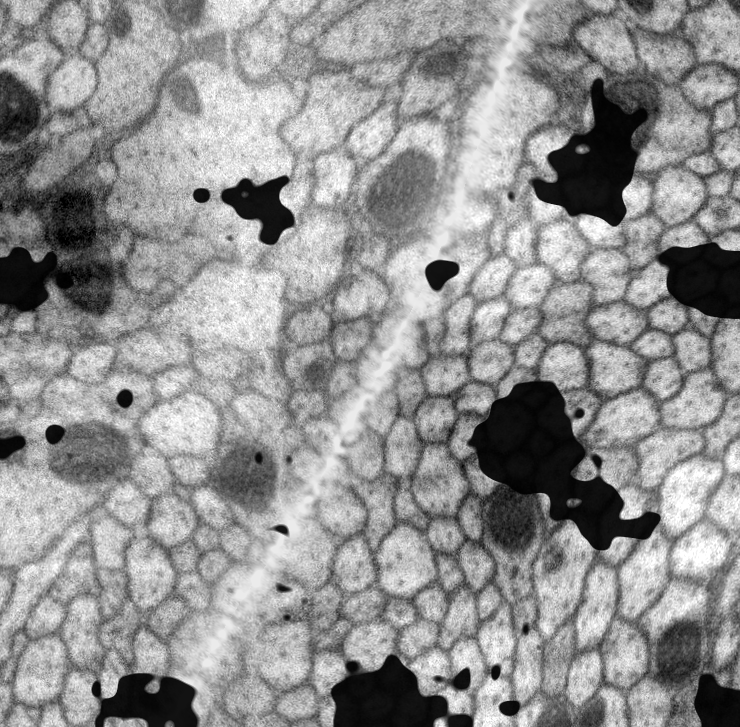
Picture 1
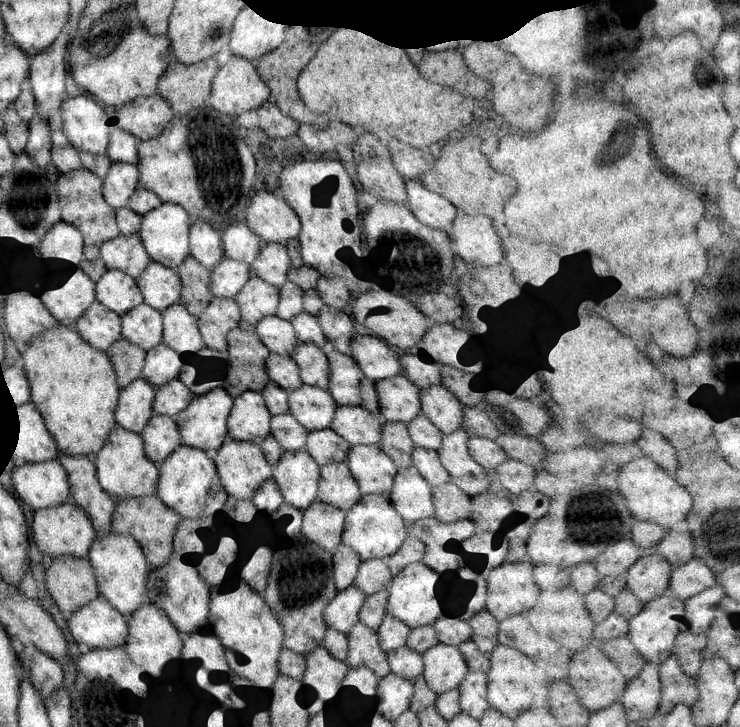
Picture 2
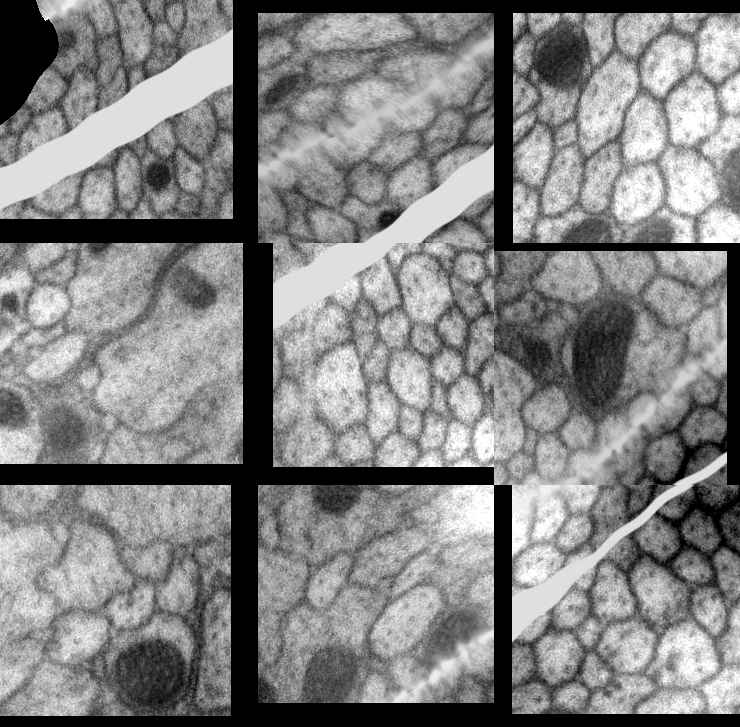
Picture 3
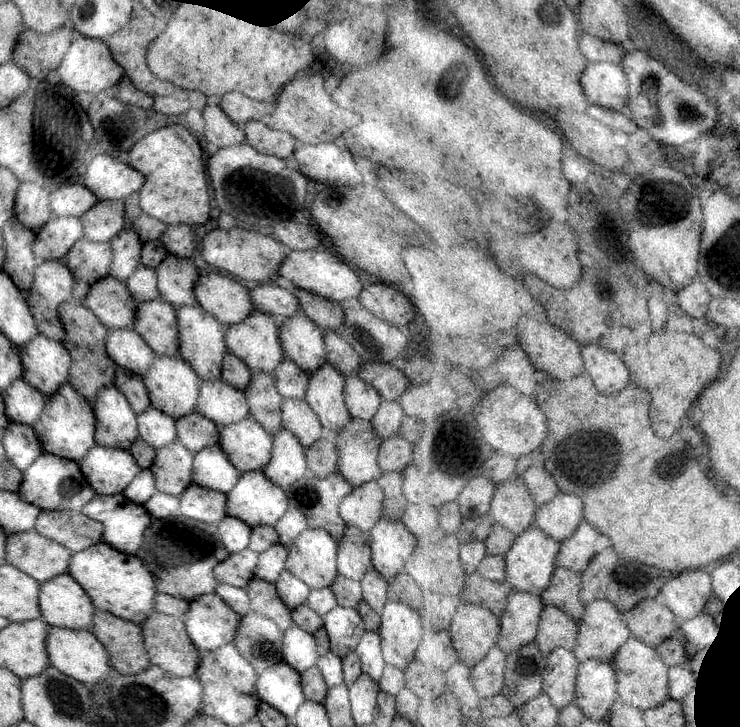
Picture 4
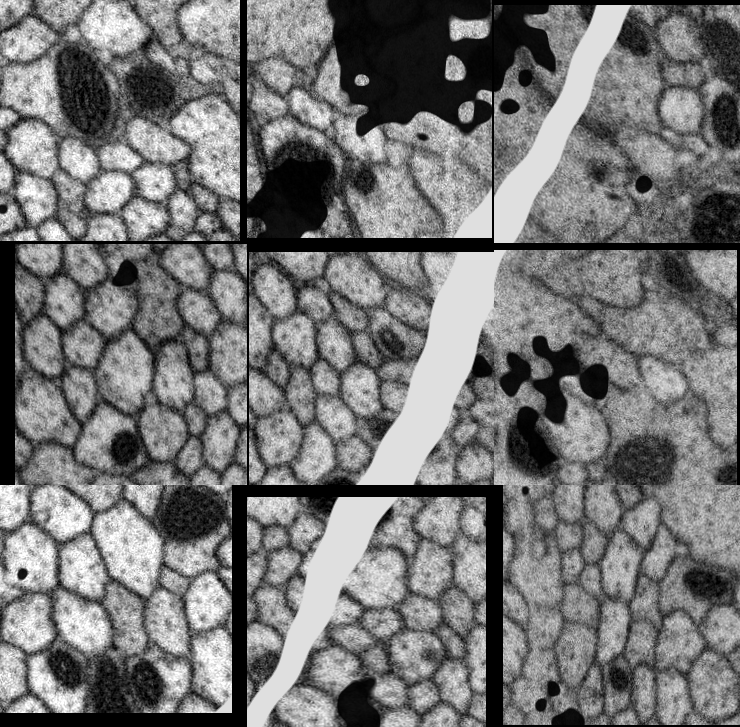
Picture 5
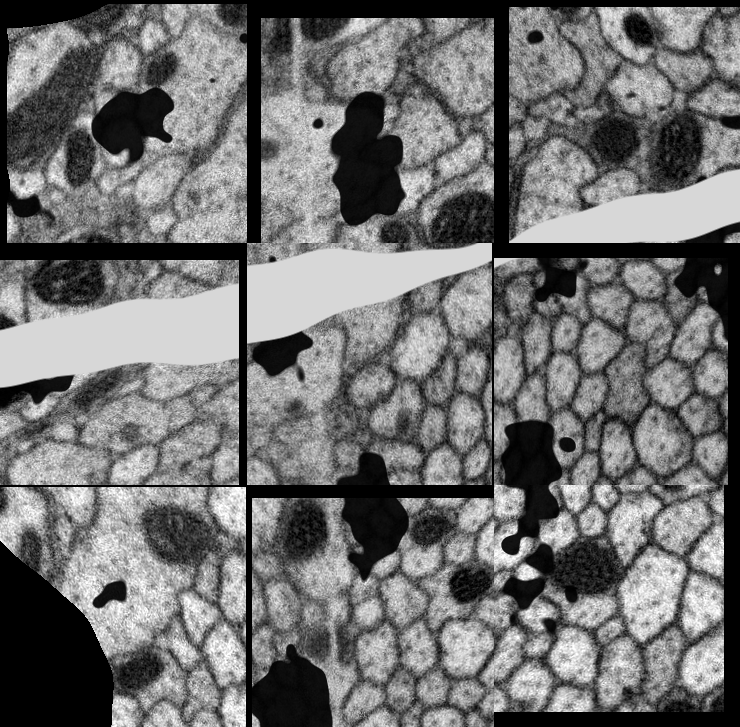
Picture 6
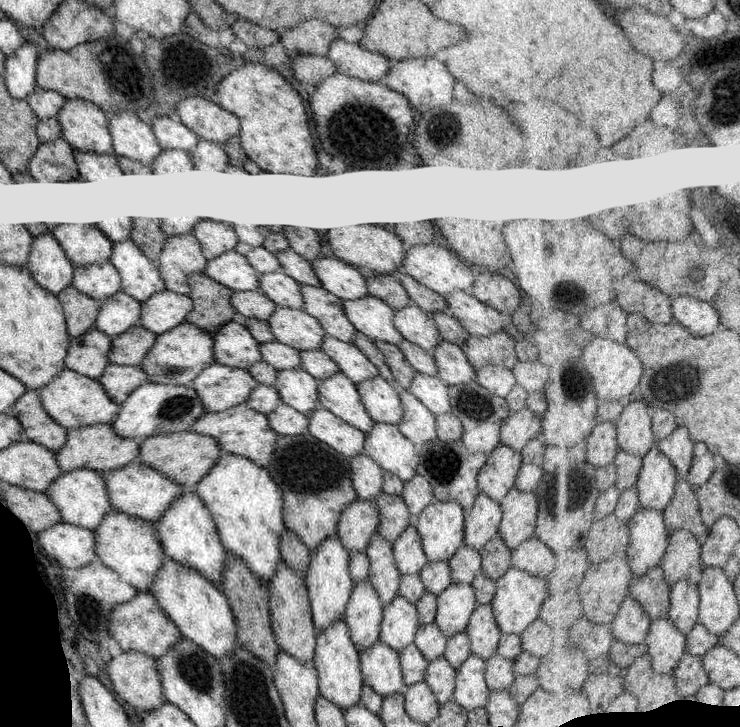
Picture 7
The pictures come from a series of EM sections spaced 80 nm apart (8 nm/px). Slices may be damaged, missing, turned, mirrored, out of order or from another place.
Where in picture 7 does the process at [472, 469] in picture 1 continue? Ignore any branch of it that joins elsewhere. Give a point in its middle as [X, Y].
[329, 429]

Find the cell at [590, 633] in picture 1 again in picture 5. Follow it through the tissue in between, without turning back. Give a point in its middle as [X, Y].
[78, 570]

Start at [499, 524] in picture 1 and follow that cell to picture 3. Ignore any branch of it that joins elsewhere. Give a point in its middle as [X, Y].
[562, 65]

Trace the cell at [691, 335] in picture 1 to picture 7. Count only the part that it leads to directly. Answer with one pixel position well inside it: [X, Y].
[85, 353]

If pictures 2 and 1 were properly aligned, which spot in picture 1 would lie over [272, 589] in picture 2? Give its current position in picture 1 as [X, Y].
[543, 525]

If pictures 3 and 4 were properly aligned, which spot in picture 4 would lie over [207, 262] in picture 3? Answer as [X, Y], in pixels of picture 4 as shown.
[439, 54]

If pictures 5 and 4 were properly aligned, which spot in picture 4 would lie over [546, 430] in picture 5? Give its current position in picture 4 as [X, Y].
[475, 425]

